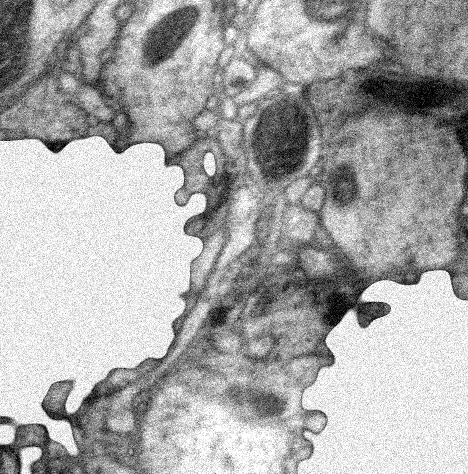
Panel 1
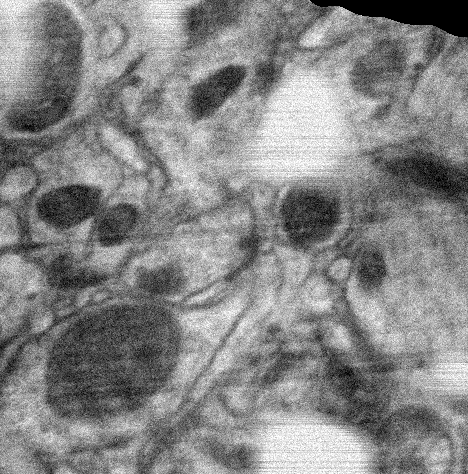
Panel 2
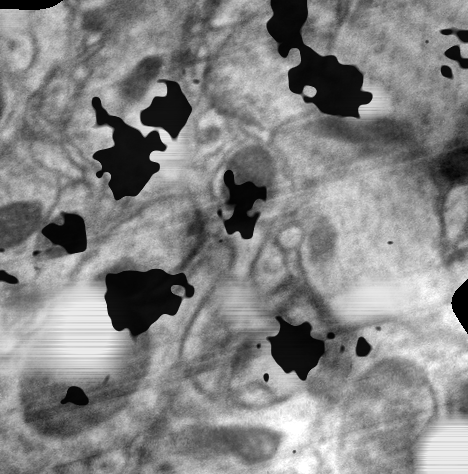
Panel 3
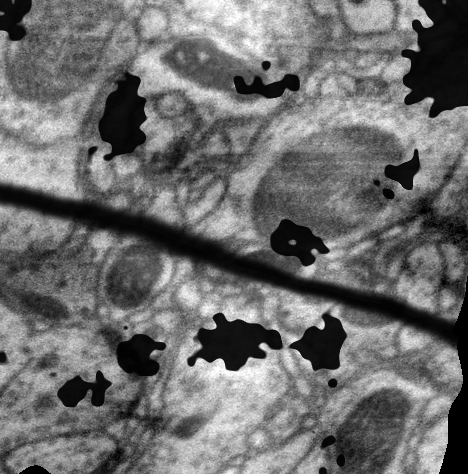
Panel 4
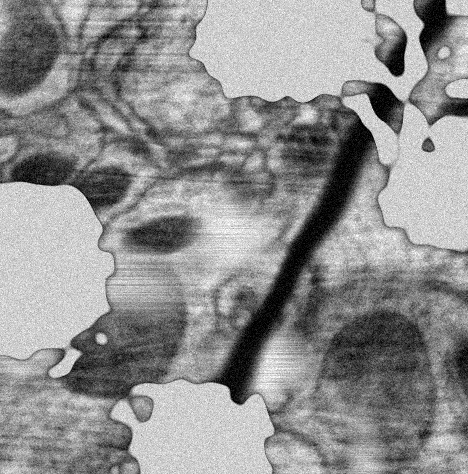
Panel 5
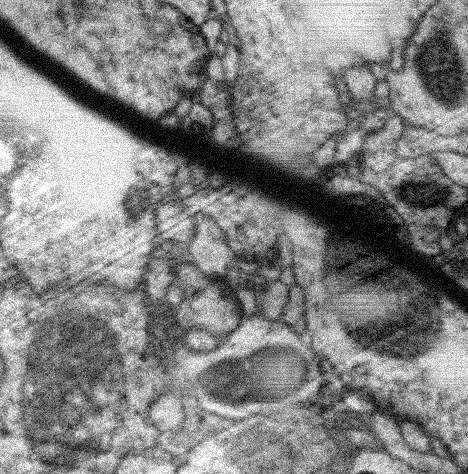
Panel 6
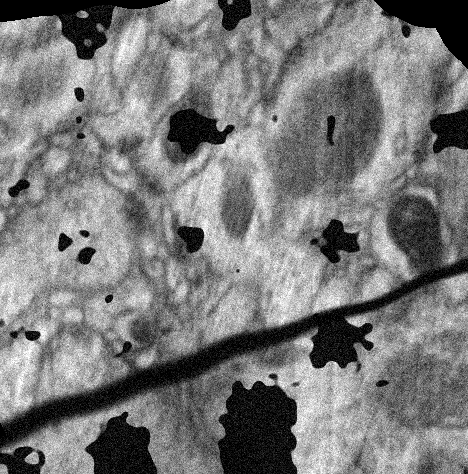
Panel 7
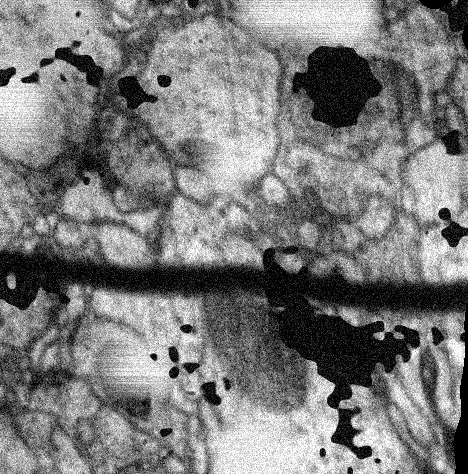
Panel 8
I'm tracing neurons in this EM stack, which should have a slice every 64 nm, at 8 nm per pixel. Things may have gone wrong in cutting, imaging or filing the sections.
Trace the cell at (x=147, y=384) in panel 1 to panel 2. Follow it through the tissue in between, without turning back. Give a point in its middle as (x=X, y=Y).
(x=123, y=460)

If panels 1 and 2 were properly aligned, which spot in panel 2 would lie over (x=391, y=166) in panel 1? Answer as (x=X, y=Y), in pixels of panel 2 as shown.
(x=420, y=247)

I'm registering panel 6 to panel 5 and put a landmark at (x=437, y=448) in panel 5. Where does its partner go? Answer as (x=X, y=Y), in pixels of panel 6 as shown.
(x=19, y=451)

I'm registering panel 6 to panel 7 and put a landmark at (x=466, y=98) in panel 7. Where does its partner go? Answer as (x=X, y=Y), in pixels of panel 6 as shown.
(x=387, y=447)

